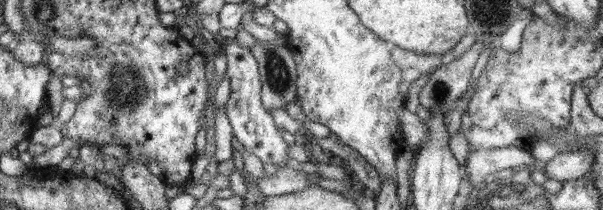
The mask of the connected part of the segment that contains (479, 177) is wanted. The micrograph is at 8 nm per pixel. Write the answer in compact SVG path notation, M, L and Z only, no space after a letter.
M527 148L478 149L472 151L465 161L464 172L469 175L469 181L464 183L478 186L485 181L487 175L496 171L513 170L515 167L522 169L533 165L535 161L532 151Z

